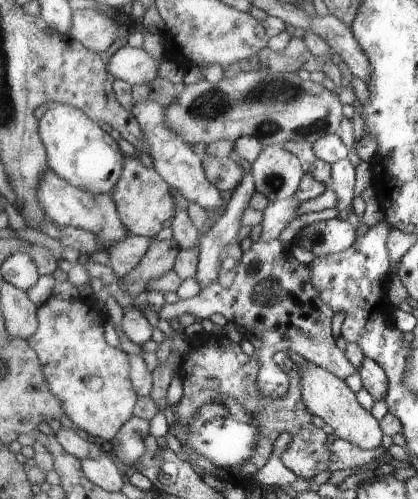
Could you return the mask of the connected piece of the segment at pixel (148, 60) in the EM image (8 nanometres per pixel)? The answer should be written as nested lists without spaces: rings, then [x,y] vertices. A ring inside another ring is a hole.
[[[128,45],[113,53],[108,71],[116,78],[132,85],[150,84],[158,79],[159,61],[154,59],[144,48]]]

